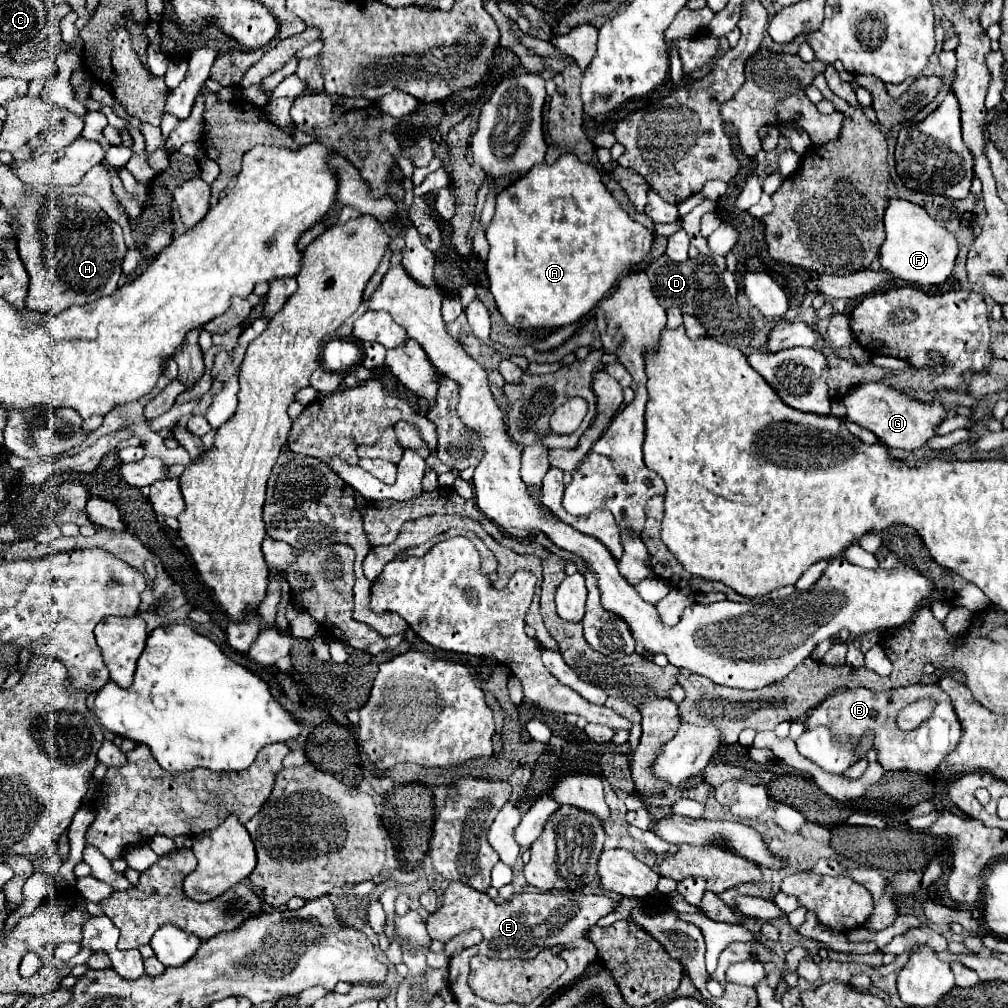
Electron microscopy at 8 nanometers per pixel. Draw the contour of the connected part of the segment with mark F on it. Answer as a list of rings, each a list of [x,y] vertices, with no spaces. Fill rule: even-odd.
[[[892,199],[884,215],[886,241],[880,247],[880,263],[896,279],[914,285],[940,285],[944,283],[956,263],[958,241],[956,237],[940,227],[920,205],[904,199]]]

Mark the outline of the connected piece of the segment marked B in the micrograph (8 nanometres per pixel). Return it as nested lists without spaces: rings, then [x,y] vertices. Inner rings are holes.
[[[908,685],[906,689],[898,689],[898,691],[890,691],[890,693],[874,693],[870,689],[844,689],[844,691],[838,691],[834,695],[830,695],[828,699],[824,699],[824,703],[820,703],[820,707],[816,707],[812,711],[812,715],[806,719],[804,723],[806,727],[818,727],[818,725],[824,725],[832,731],[832,735],[844,739],[844,737],[856,737],[860,739],[864,733],[872,731],[874,733],[873,748],[878,753],[878,763],[884,767],[884,771],[920,771],[920,773],[926,773],[926,775],[934,775],[940,761],[954,749],[954,745],[958,743],[962,731],[960,731],[960,721],[956,719],[956,713],[952,709],[952,703],[950,703],[950,697],[940,689],[940,685]],[[920,697],[934,697],[936,699],[936,707],[934,707],[934,713],[928,721],[924,721],[918,729],[914,731],[900,731],[896,727],[896,713],[904,707],[904,705],[910,705],[912,701],[918,701]]]

